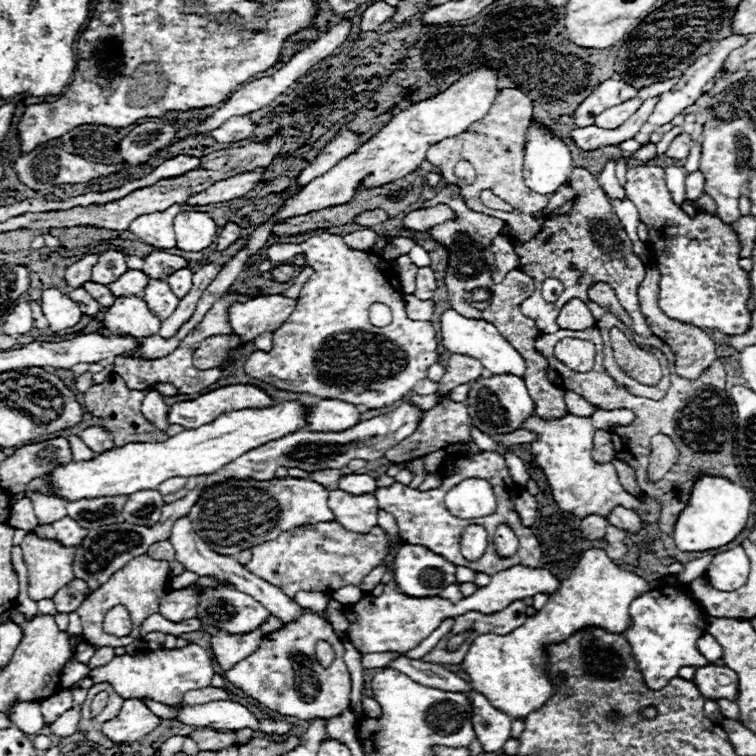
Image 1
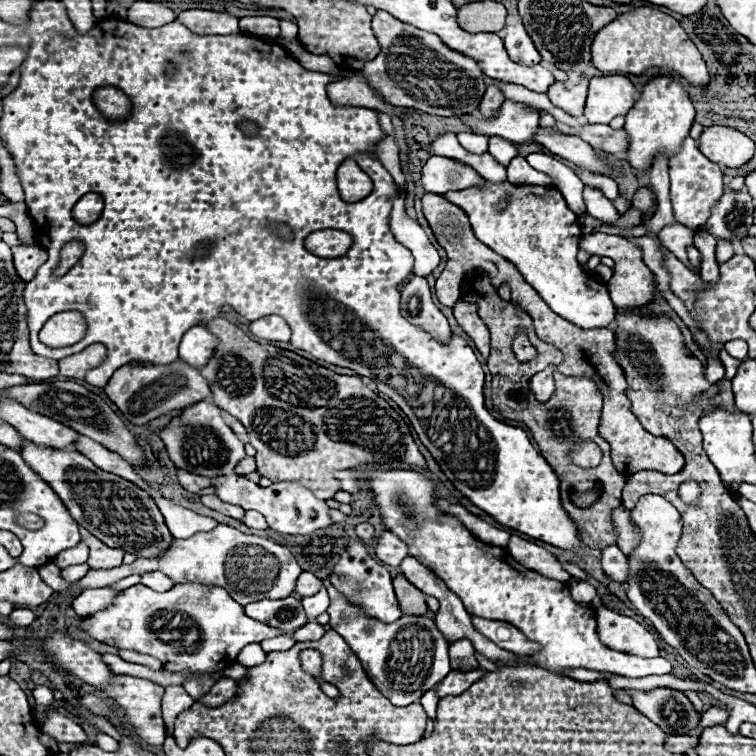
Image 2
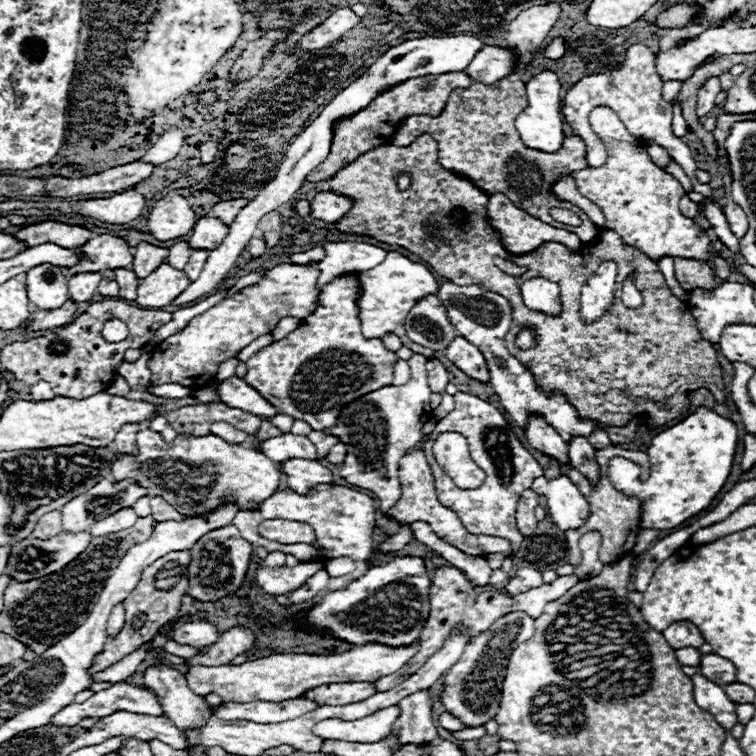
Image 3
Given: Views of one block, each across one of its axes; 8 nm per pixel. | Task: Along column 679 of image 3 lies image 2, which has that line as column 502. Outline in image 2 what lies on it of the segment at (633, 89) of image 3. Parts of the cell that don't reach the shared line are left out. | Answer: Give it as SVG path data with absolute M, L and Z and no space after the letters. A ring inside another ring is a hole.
M490 136L488 138L488 152L490 152L500 164L504 164L504 166L508 166L508 162L510 162L514 156L518 156L518 150L514 148L514 144L508 142L508 140L502 140L502 138L498 138L498 136Z

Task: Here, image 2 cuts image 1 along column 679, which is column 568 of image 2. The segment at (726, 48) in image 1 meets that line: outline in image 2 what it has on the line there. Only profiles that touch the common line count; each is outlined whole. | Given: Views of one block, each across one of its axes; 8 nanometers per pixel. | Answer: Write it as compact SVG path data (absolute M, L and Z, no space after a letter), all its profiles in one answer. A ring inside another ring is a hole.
M582 78L580 84L570 84L570 82L556 82L550 90L550 102L570 116L582 120L584 112L584 102L586 102L586 90L588 90L588 78Z

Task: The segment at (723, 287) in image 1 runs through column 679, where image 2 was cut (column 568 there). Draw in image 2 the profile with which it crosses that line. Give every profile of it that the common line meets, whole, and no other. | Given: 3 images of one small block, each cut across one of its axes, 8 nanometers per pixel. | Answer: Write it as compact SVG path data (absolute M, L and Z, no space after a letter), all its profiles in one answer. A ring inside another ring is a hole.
M484 180L482 188L474 186L460 192L446 192L444 196L466 212L476 238L512 262L552 312L580 328L604 328L614 322L616 308L608 296L608 288L590 288L590 278L580 270L576 256L582 228L560 190L554 186L496 184ZM500 202L504 202L502 210L498 208Z

